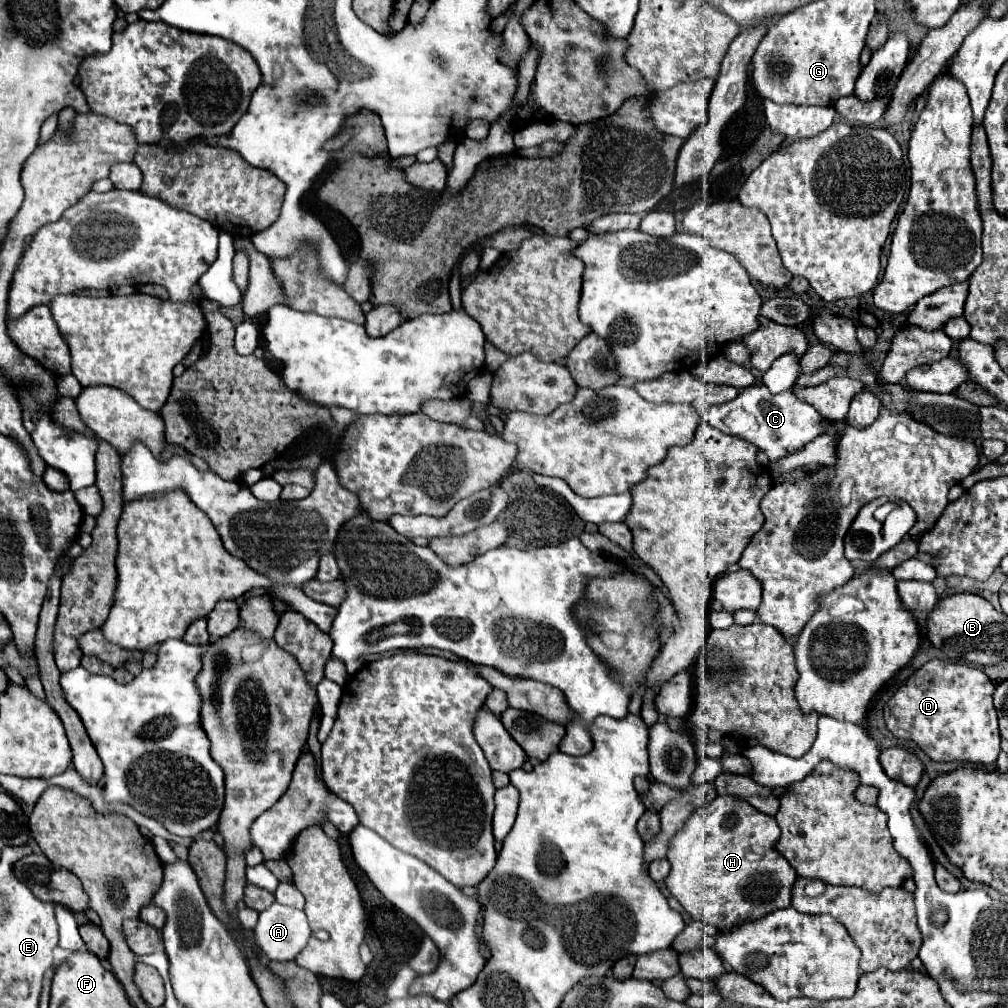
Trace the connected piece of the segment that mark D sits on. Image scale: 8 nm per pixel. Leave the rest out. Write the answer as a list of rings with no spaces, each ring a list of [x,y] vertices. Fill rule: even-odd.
[[[933,659],[889,699],[885,723],[895,737],[915,741],[933,761],[993,765],[1001,753],[993,691],[995,685],[983,669]]]

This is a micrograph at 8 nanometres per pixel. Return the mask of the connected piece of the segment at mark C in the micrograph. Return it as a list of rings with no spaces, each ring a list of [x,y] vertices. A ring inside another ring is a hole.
[[[753,385],[753,389],[745,389],[733,401],[721,405],[723,405],[723,425],[725,425],[723,433],[741,437],[757,445],[761,451],[769,455],[771,461],[775,461],[777,457],[785,457],[785,453],[793,453],[793,449],[799,449],[801,445],[807,445],[829,423],[811,405],[799,401],[793,395],[793,391],[783,391],[773,395],[765,385]]]

